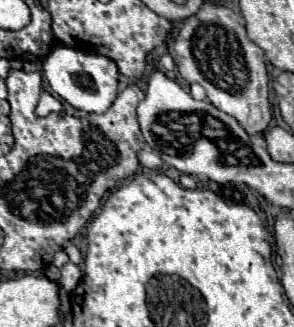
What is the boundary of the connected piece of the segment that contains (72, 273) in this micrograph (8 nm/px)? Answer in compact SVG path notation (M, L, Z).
M68 261L68 263L62 267L62 289L64 289L66 293L70 293L70 291L78 285L80 277L82 277L82 273L80 273L78 265L74 265L74 263Z

